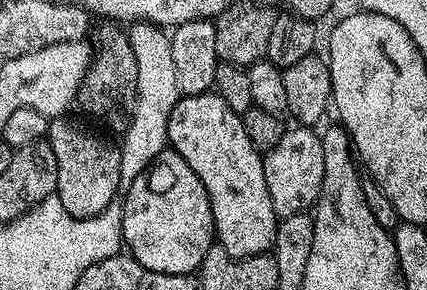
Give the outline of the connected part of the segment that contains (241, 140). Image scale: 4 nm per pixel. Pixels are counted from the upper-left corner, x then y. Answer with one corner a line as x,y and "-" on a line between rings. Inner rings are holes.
218,92
188,94
180,97
173,112
169,112
167,141
170,149
178,152
180,162
189,164
189,168
197,172
197,180
205,184
205,192
213,208
218,245
223,246
225,252
234,258
252,258
268,253
275,244
277,219
273,212
273,200
269,200
269,188
265,188
263,154
253,144
253,140
249,140
249,132
245,132
241,115
233,112
233,108
229,108
229,104

